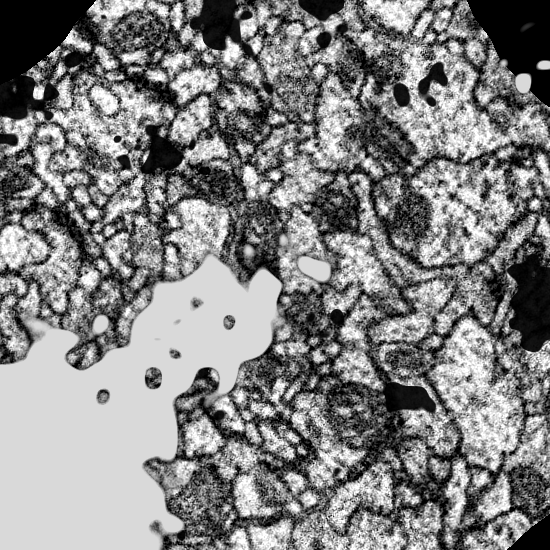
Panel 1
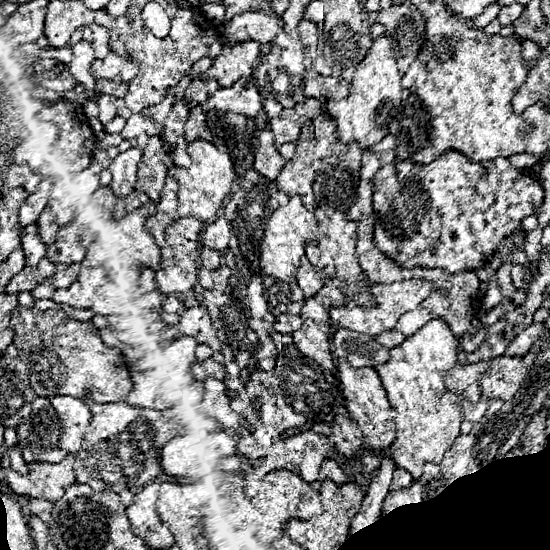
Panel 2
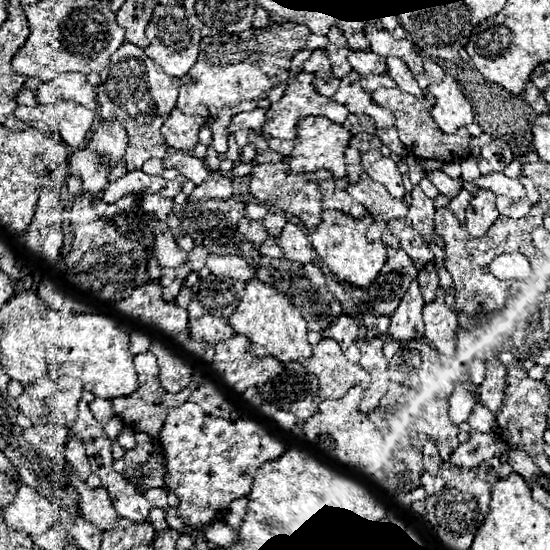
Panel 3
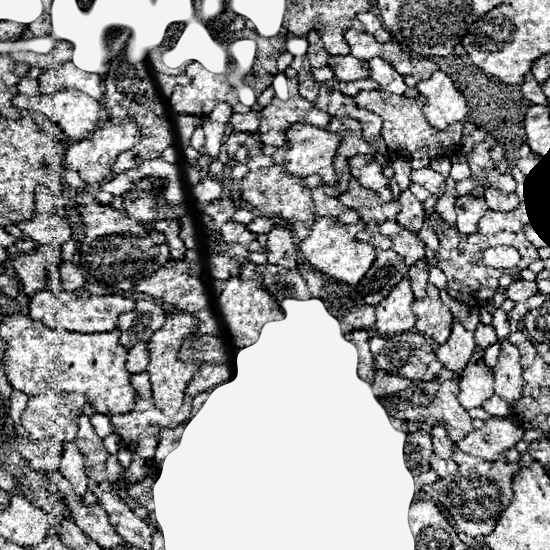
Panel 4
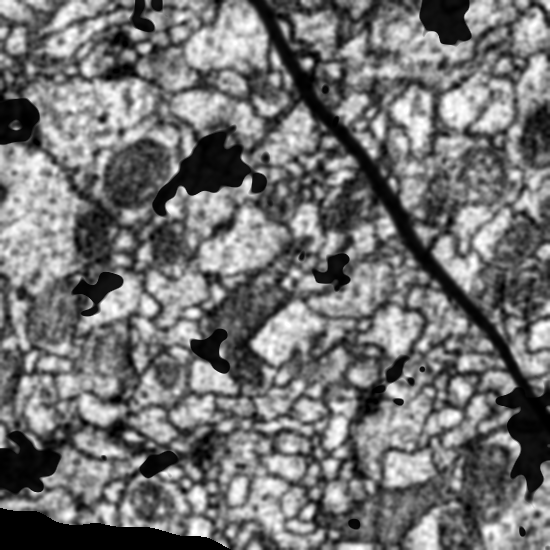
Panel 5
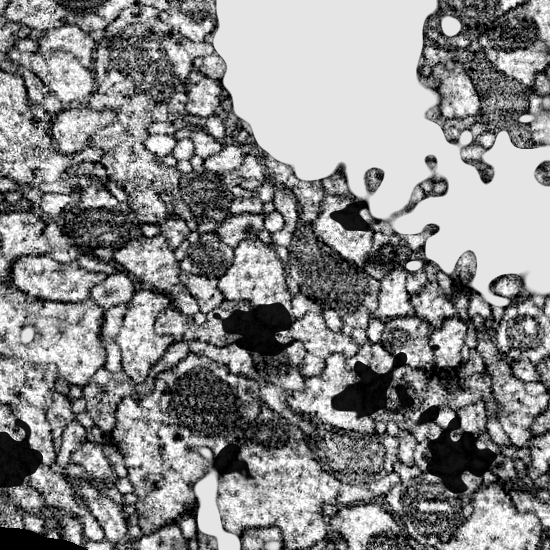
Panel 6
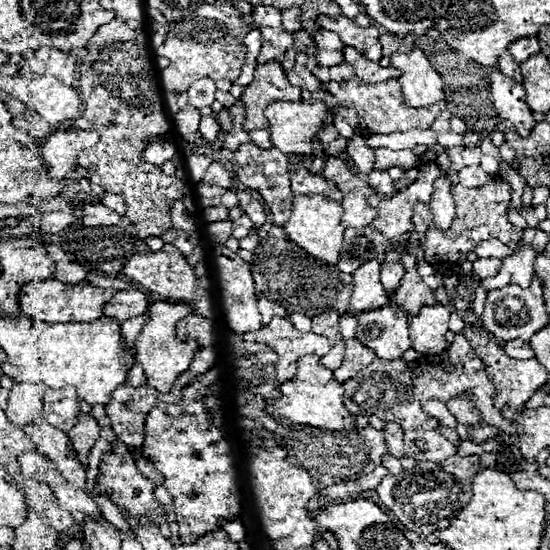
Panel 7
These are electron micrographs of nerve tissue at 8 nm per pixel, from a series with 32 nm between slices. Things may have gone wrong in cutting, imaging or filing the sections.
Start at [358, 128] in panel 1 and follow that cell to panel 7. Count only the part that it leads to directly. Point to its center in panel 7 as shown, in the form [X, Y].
[312, 398]

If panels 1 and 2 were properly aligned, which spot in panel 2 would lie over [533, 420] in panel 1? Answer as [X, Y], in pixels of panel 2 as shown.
[463, 441]

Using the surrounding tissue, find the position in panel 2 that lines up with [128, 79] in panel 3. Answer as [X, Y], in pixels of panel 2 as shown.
[112, 460]

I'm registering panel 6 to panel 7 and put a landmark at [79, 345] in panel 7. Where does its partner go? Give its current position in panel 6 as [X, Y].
[66, 325]

